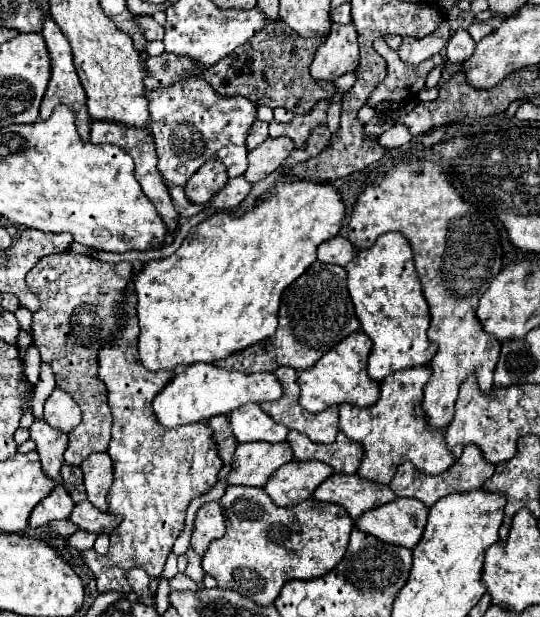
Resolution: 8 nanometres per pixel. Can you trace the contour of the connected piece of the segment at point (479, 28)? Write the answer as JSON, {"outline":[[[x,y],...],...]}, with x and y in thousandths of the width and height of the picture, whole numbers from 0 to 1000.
{"outline":[[[876,36],[876,39],[865,45],[865,52],[872,55],[872,62],[876,62],[880,68],[887,68],[891,62],[898,62],[902,55],[913,52],[913,42],[902,39],[902,36]]]}

